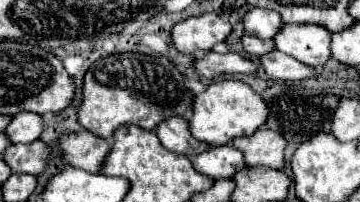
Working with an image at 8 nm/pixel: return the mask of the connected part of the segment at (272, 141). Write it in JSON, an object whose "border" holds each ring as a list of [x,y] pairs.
{"border":[[[258,129],[252,137],[236,137],[232,145],[244,153],[244,161],[250,167],[262,165],[262,167],[282,169],[284,165],[286,141],[276,131]]]}

